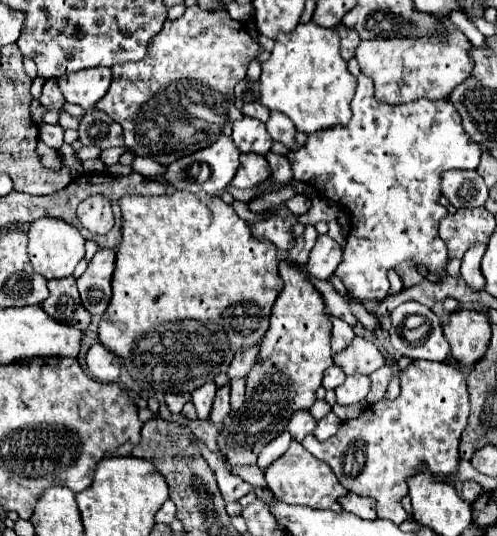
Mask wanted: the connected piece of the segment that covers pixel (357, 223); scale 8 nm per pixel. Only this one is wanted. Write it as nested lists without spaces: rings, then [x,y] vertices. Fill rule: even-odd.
[[[365,75],[357,77],[357,93],[351,101],[353,117],[347,125],[335,125],[307,135],[305,145],[297,151],[289,151],[285,157],[291,163],[293,179],[311,183],[323,197],[339,199],[349,213],[349,235],[343,253],[343,261],[335,269],[343,285],[357,299],[383,299],[389,291],[387,271],[403,259],[415,259],[419,265],[427,265],[429,273],[439,273],[447,265],[447,247],[441,241],[437,227],[447,215],[447,209],[437,201],[441,197],[439,183],[441,173],[449,169],[477,169],[481,161],[481,147],[467,137],[457,109],[449,99],[441,101],[415,101],[401,105],[387,105],[373,97],[373,81]]]

